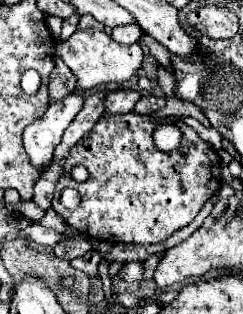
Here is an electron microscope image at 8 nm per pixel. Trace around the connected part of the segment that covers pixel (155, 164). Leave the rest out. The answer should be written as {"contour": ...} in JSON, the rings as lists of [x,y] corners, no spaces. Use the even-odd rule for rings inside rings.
{"contour":[[[136,112],[120,114],[120,116],[102,116],[94,131],[87,135],[85,141],[79,141],[72,146],[70,156],[62,162],[62,176],[54,191],[54,210],[70,224],[74,230],[88,234],[92,238],[98,238],[102,242],[126,242],[126,244],[156,244],[170,238],[176,230],[188,226],[196,214],[202,210],[202,206],[214,197],[218,188],[222,186],[220,176],[220,158],[218,153],[212,150],[208,142],[204,142],[192,128],[188,128],[184,122],[172,118],[166,120],[176,124],[182,130],[182,142],[172,152],[162,152],[154,144],[154,130],[158,126],[158,120],[152,116],[142,116]],[[82,164],[88,168],[90,178],[86,182],[74,182],[70,178],[70,168]],[[64,188],[74,188],[80,194],[80,206],[76,210],[68,210],[62,206],[60,196]]]}

